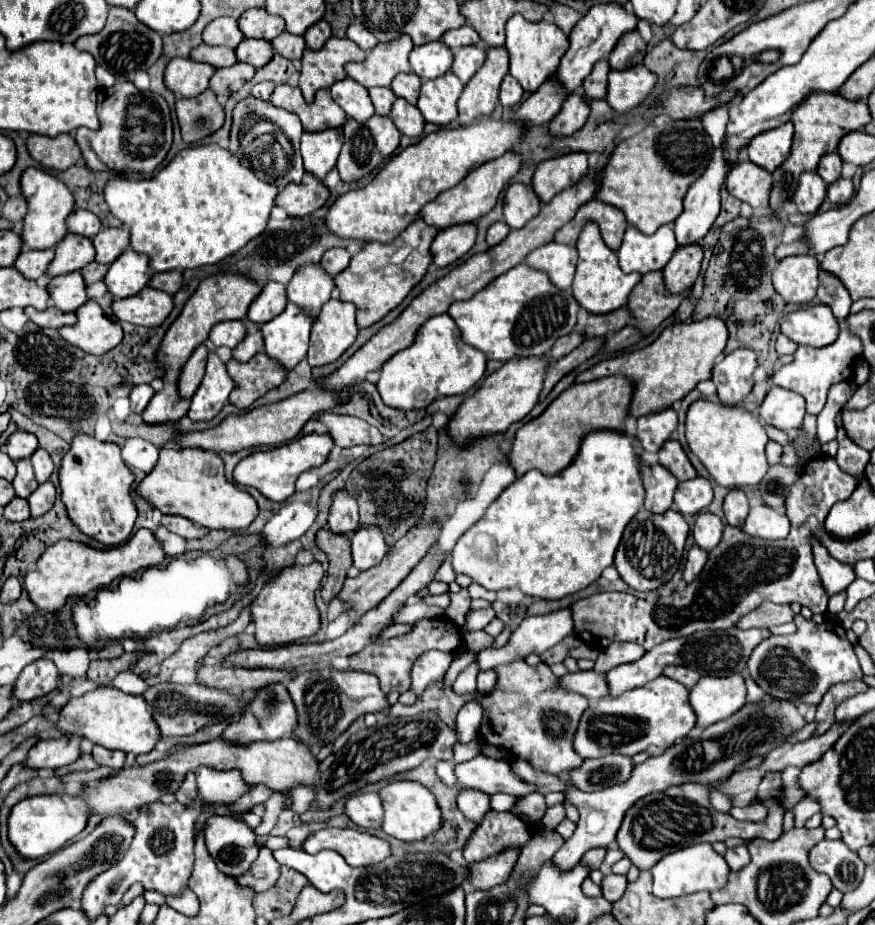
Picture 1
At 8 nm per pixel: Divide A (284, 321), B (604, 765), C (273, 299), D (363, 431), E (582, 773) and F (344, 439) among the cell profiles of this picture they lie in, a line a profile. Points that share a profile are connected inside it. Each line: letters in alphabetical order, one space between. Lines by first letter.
A
B E
C
D F

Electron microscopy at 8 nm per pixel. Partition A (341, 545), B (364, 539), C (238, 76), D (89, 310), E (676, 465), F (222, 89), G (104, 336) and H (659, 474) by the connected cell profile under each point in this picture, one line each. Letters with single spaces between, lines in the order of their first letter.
A
B
C F
D G
E
H

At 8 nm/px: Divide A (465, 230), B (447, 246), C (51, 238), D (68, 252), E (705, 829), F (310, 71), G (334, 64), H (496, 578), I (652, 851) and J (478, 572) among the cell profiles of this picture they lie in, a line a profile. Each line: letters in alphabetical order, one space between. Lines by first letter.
A B
C
D
E I
F G
H J

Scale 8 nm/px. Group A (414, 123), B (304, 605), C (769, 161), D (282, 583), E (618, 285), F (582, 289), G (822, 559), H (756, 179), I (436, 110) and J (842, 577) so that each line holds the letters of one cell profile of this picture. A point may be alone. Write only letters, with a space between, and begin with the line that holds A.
A
B D
C
E F
G J
H
I

